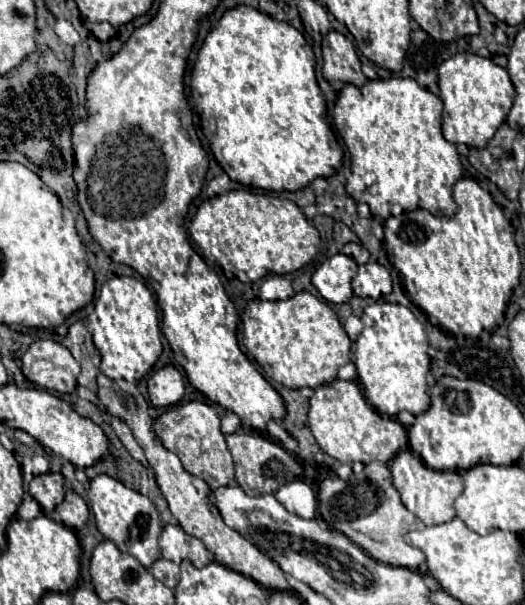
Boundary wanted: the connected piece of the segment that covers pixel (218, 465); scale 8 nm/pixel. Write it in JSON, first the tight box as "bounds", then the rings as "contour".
{"bounds":[153,402,235,490],"contour":[[[187,402],[187,404],[175,406],[163,412],[153,422],[153,432],[169,452],[179,456],[183,468],[189,474],[205,480],[211,490],[235,484],[235,464],[225,444],[225,436],[219,430],[219,414],[209,404]]]}

